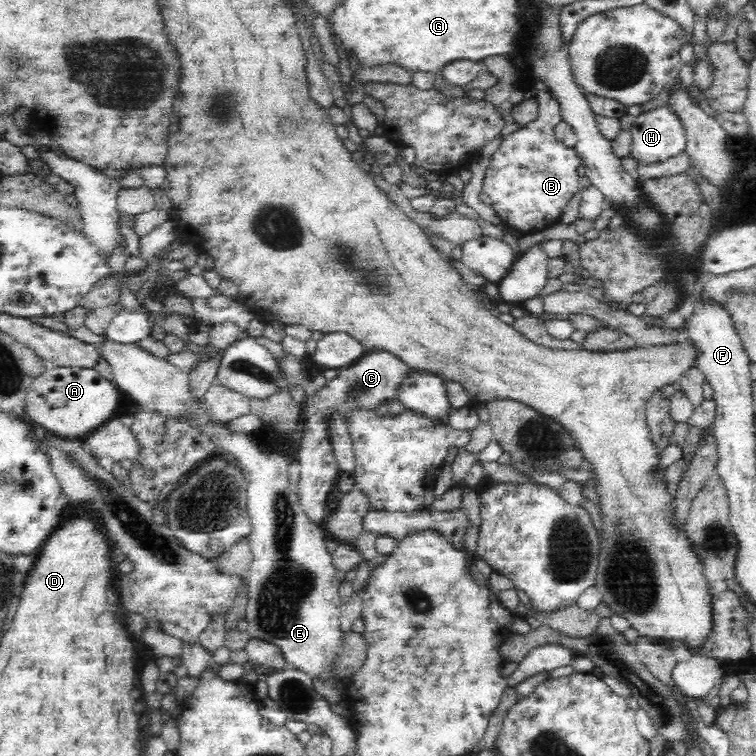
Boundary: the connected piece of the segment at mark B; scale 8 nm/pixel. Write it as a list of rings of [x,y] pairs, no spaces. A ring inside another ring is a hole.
[[[546,85],[538,90],[540,112],[536,120],[503,136],[501,145],[490,157],[483,180],[483,192],[490,197],[491,207],[512,231],[536,234],[560,223],[562,210],[570,198],[582,190],[578,166],[580,157],[555,137],[554,127],[562,117],[560,105]]]

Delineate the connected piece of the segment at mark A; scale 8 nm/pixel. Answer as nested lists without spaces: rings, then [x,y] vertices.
[[[50,366],[27,388],[23,409],[30,420],[50,433],[84,440],[86,435],[92,434],[106,420],[114,418],[116,410],[120,408],[121,393],[113,381],[109,381],[94,367]]]

